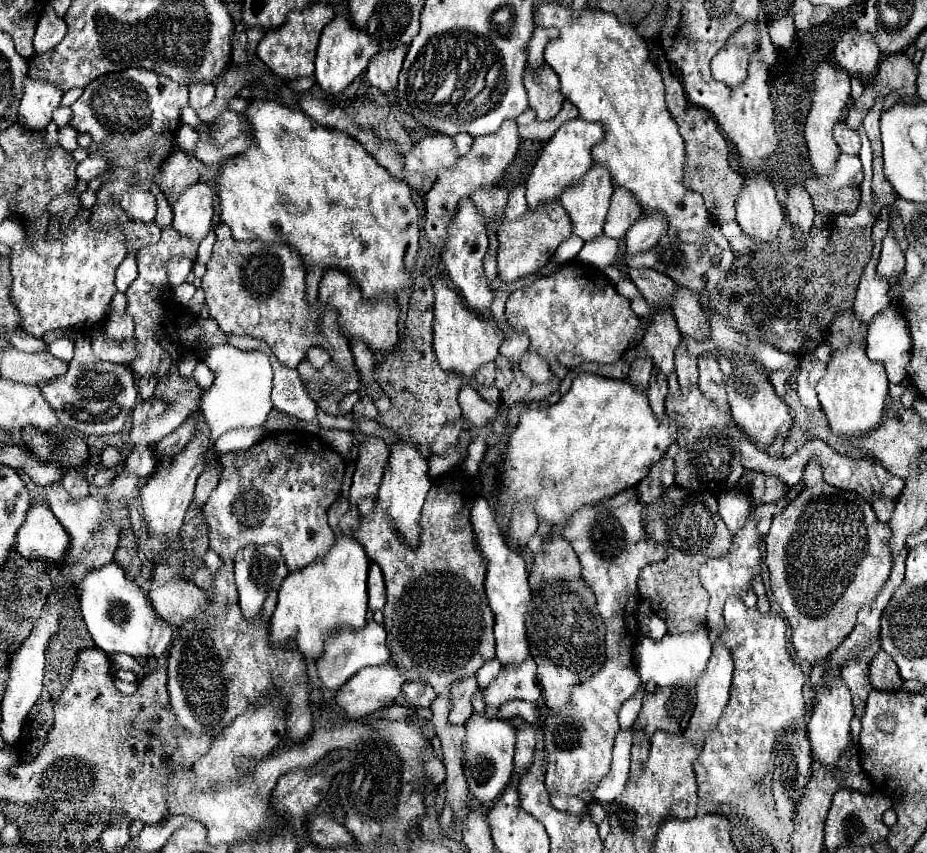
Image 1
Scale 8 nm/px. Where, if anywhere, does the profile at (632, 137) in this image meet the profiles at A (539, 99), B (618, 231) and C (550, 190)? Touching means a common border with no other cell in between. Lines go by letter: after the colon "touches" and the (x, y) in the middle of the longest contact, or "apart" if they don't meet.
A: touches (558, 78)
B: touches (634, 195)
C: touches (603, 134)

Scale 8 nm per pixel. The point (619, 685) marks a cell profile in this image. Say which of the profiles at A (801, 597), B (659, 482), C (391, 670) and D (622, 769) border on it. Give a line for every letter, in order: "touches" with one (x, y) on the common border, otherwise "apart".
A: apart
B: touches (637, 497)
C: apart
D: touches (611, 759)

